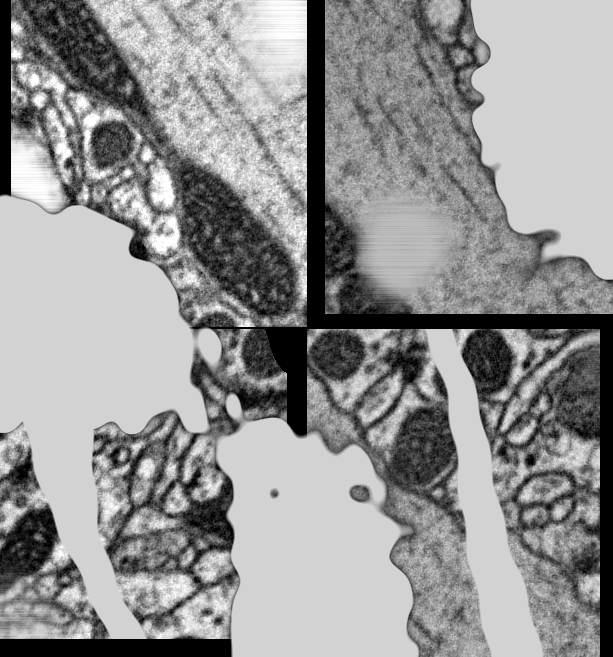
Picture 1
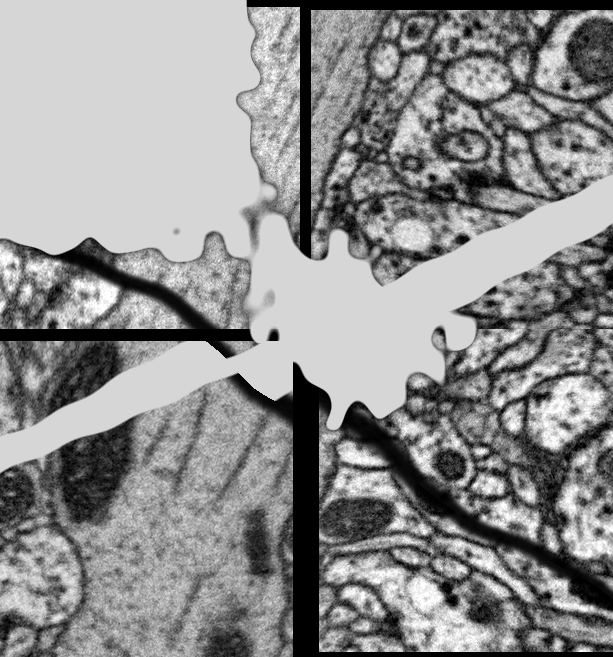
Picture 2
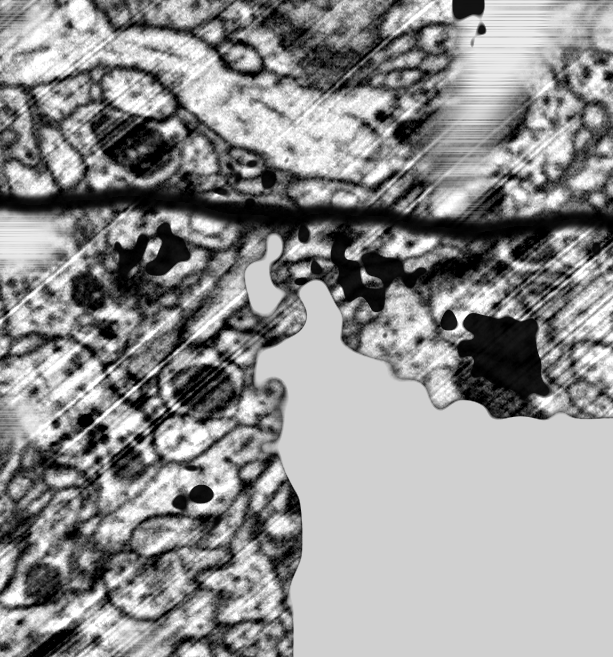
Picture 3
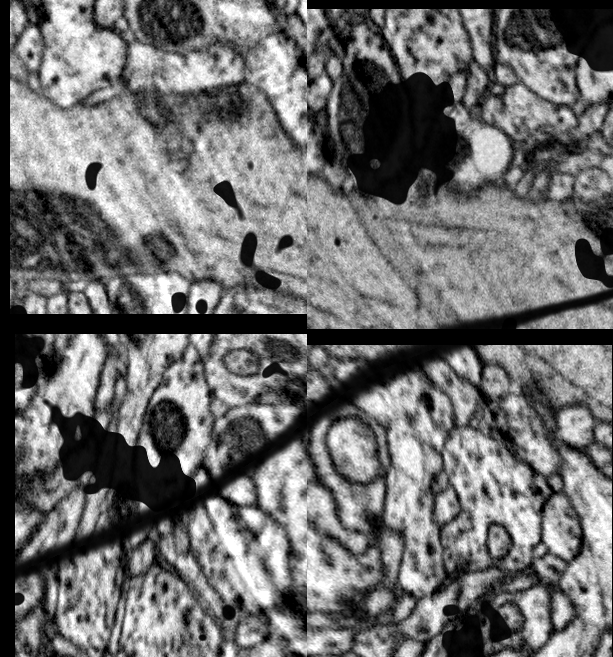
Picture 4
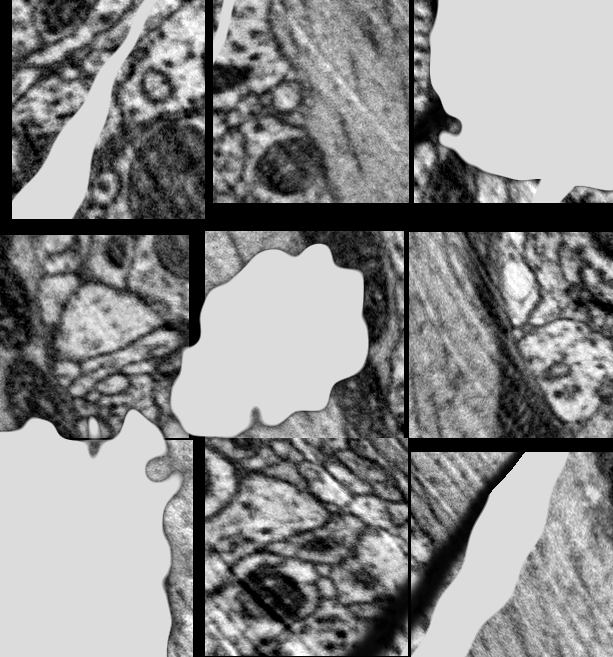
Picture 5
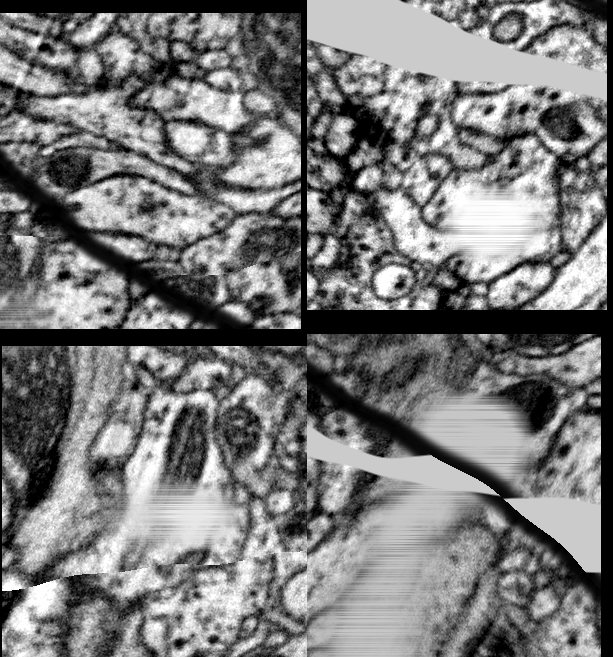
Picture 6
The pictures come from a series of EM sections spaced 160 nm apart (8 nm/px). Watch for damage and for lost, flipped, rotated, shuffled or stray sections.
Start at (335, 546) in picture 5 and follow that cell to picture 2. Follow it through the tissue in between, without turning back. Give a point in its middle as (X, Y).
(520, 112)

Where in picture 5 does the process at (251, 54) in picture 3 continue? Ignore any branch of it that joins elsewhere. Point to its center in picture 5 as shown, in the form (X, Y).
(418, 546)

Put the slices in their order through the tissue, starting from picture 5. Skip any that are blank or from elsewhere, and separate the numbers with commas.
5, 1, 2, 4, 6, 3

